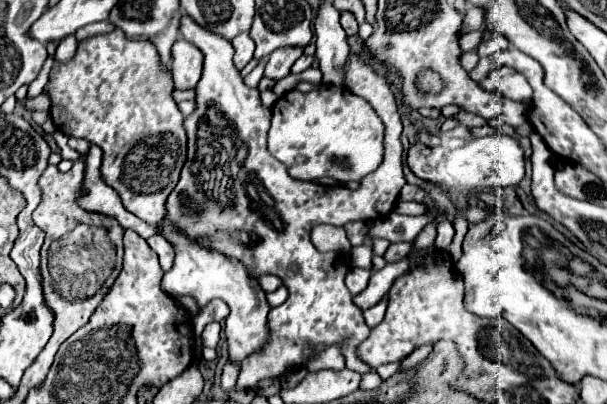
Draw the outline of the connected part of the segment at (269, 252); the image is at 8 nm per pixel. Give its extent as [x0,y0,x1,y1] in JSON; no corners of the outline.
[166,16,406,388]

